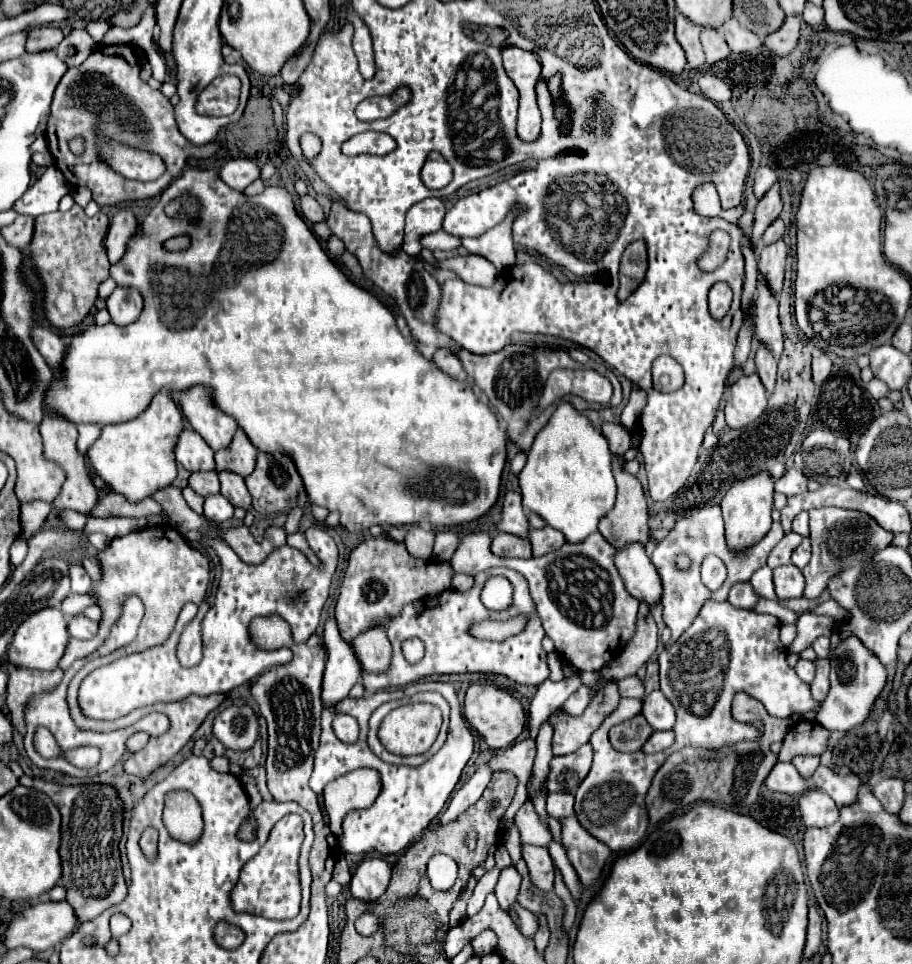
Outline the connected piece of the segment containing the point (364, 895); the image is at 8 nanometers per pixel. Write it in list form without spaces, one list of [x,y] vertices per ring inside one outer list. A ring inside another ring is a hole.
[[[368,858],[356,868],[350,882],[350,894],[358,900],[374,902],[386,892],[390,876],[392,876],[390,862],[380,858]]]

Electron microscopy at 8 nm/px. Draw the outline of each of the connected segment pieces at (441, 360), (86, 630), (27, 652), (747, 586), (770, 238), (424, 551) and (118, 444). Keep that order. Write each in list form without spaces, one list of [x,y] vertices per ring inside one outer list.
[[[438,348],[438,350],[434,352],[432,360],[434,360],[434,364],[436,364],[440,370],[444,370],[446,374],[450,374],[450,376],[454,376],[454,378],[460,378],[460,376],[464,374],[464,368],[462,368],[460,358],[458,358],[452,350],[448,350],[448,348]]]
[[[74,616],[70,618],[68,622],[68,632],[72,638],[82,638],[82,640],[88,640],[92,638],[96,632],[98,632],[98,622],[92,622],[88,620],[86,616]]]
[[[42,608],[38,612],[32,612],[16,630],[10,650],[8,650],[8,662],[12,666],[30,668],[30,670],[52,670],[58,666],[58,660],[64,654],[64,646],[68,642],[66,632],[66,618],[58,608]]]
[[[750,582],[734,584],[730,590],[730,596],[728,596],[730,604],[734,604],[736,608],[748,608],[748,610],[752,610],[758,604],[758,600],[760,600],[760,596],[754,592]]]
[[[782,218],[774,220],[774,222],[766,228],[766,232],[762,234],[762,244],[764,244],[764,246],[768,246],[768,244],[772,244],[772,242],[780,240],[780,238],[782,238],[782,234],[784,234],[784,230],[786,230],[786,226],[784,226]]]
[[[410,526],[404,538],[404,544],[412,556],[432,558],[436,532],[430,526]]]
[[[158,392],[148,408],[130,422],[104,426],[98,440],[88,448],[88,460],[98,476],[112,484],[112,490],[138,502],[168,486],[176,478],[174,440],[182,430],[182,412],[166,392]]]

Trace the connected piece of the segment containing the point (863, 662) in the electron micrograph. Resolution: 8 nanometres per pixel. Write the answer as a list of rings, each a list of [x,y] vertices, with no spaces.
[[[856,636],[842,638],[828,658],[830,658],[830,692],[820,706],[816,720],[826,730],[848,732],[850,728],[862,724],[868,718],[874,700],[884,688],[886,668],[878,660],[878,656],[874,656],[874,652],[868,650]]]

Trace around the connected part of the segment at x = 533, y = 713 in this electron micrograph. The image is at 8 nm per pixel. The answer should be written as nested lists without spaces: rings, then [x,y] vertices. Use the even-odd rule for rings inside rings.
[[[566,678],[560,682],[546,680],[540,684],[540,688],[538,688],[538,692],[536,692],[536,696],[528,708],[528,736],[532,740],[538,736],[538,730],[544,724],[544,720],[556,708],[560,708],[568,700],[568,696],[580,688],[580,684],[582,682],[576,682],[572,678]]]

